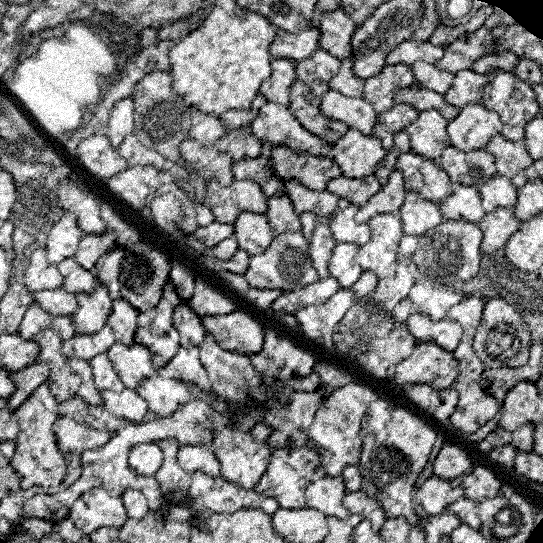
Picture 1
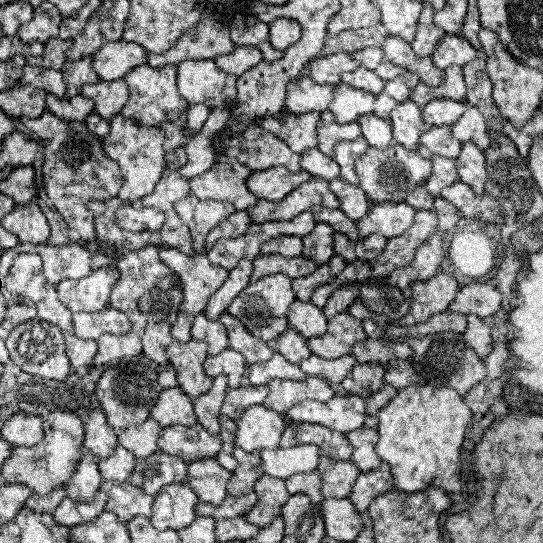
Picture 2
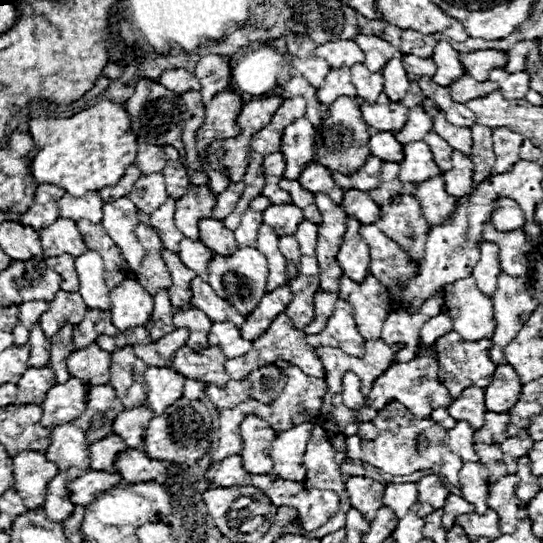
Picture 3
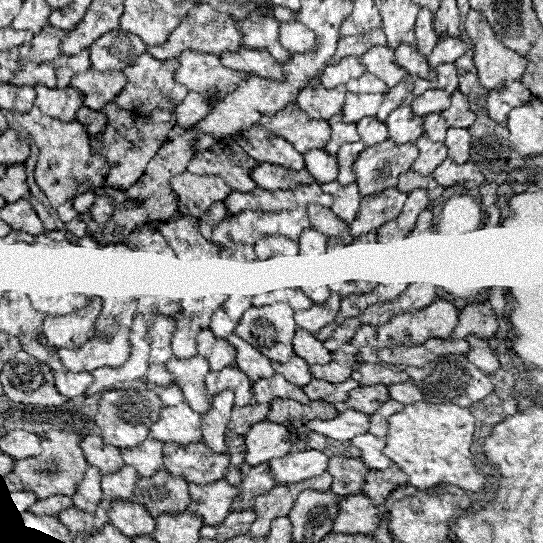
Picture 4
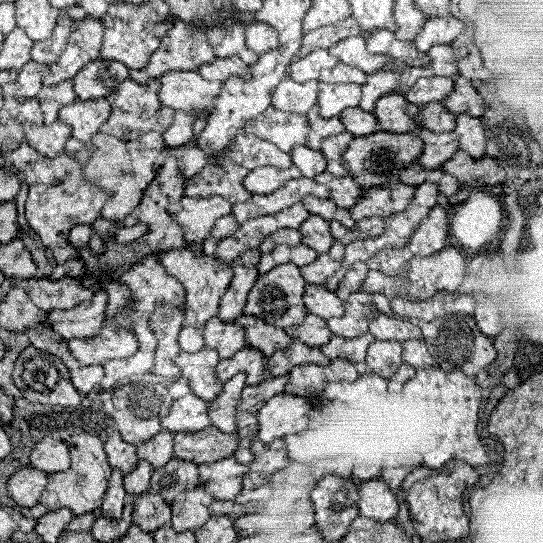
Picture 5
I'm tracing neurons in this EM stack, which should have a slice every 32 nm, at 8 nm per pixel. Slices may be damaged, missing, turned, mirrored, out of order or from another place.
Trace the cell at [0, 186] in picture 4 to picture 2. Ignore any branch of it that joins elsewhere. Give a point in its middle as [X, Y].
[21, 186]

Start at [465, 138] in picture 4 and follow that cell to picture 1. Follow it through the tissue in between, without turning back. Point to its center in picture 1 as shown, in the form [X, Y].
[61, 241]

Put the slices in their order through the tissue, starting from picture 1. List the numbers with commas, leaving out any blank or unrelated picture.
1, 2, 3, 5, 4

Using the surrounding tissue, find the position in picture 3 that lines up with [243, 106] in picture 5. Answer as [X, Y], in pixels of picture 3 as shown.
[440, 255]

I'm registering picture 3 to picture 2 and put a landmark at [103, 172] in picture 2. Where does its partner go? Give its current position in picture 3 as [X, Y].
[400, 419]

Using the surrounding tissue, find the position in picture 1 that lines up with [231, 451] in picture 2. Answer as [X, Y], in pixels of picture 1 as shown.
[392, 148]

